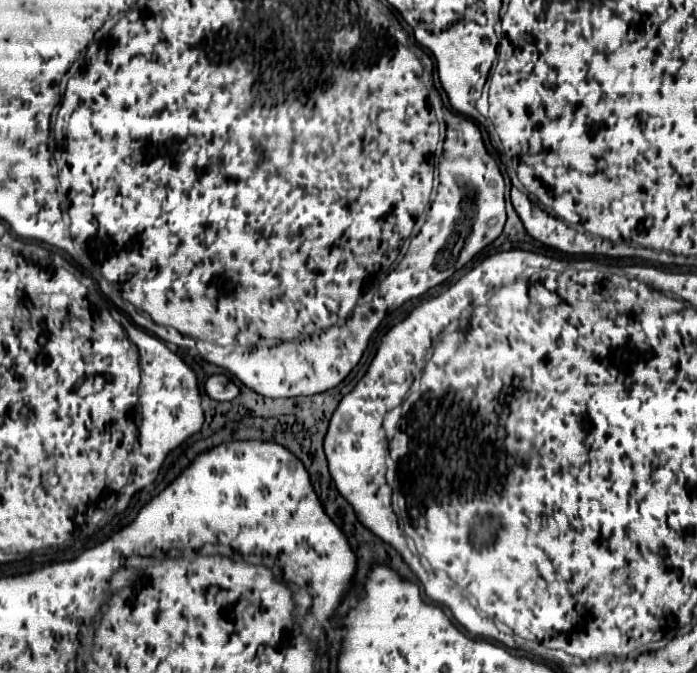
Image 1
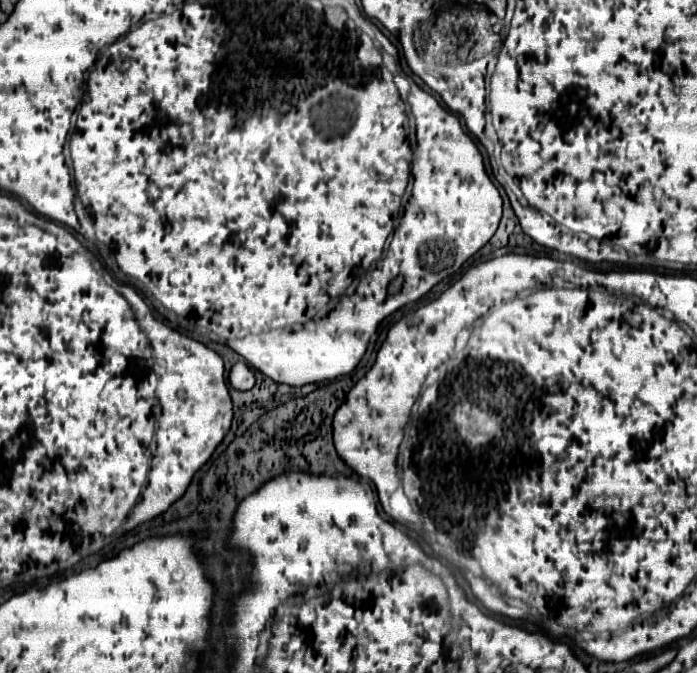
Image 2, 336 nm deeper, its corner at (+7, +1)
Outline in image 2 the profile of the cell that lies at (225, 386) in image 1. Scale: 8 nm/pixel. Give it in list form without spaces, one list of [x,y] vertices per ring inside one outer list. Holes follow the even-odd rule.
[[[237,362],[231,368],[229,382],[237,390],[251,390],[255,386],[255,370],[249,364],[245,364],[245,362]]]

